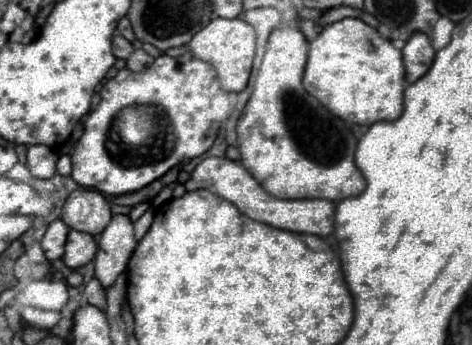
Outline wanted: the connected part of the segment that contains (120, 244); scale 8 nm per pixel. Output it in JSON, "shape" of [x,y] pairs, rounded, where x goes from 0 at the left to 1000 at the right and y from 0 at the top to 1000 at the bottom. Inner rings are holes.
{"shape":[[[246,620],[237,626],[233,649],[216,667],[208,690],[208,730],[203,730],[203,806],[216,817],[220,835],[237,829],[267,783],[267,765],[288,719],[284,655],[275,626]]]}

